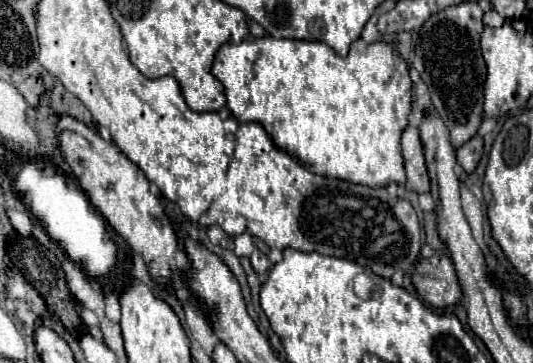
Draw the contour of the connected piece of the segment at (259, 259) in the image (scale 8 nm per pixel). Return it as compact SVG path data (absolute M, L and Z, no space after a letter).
M253 250L253 254L251 254L251 266L253 266L253 270L255 270L257 274L265 274L271 264L269 264L269 258L267 258L263 252Z

